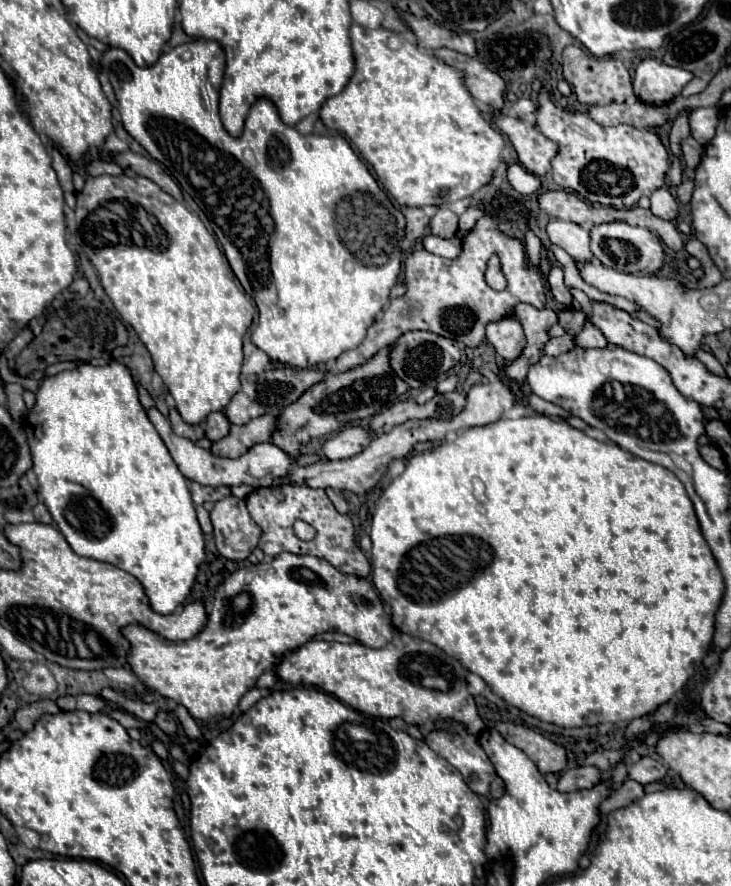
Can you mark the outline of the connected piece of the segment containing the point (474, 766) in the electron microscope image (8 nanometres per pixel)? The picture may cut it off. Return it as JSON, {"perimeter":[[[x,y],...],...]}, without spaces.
{"perimeter":[[[434,730],[424,740],[428,746],[432,746],[432,750],[436,750],[436,754],[460,770],[464,782],[468,782],[472,792],[480,796],[486,796],[490,792],[496,770],[472,734],[466,734],[466,738],[462,738],[458,734]]]}

